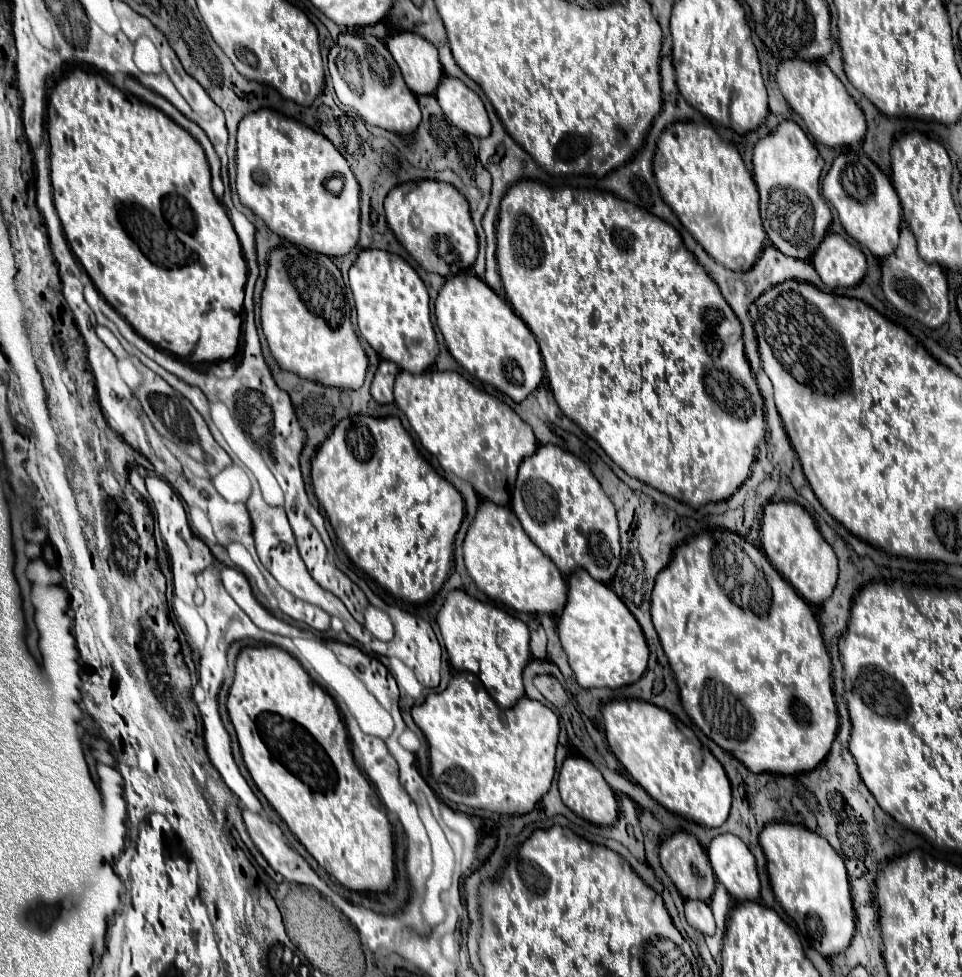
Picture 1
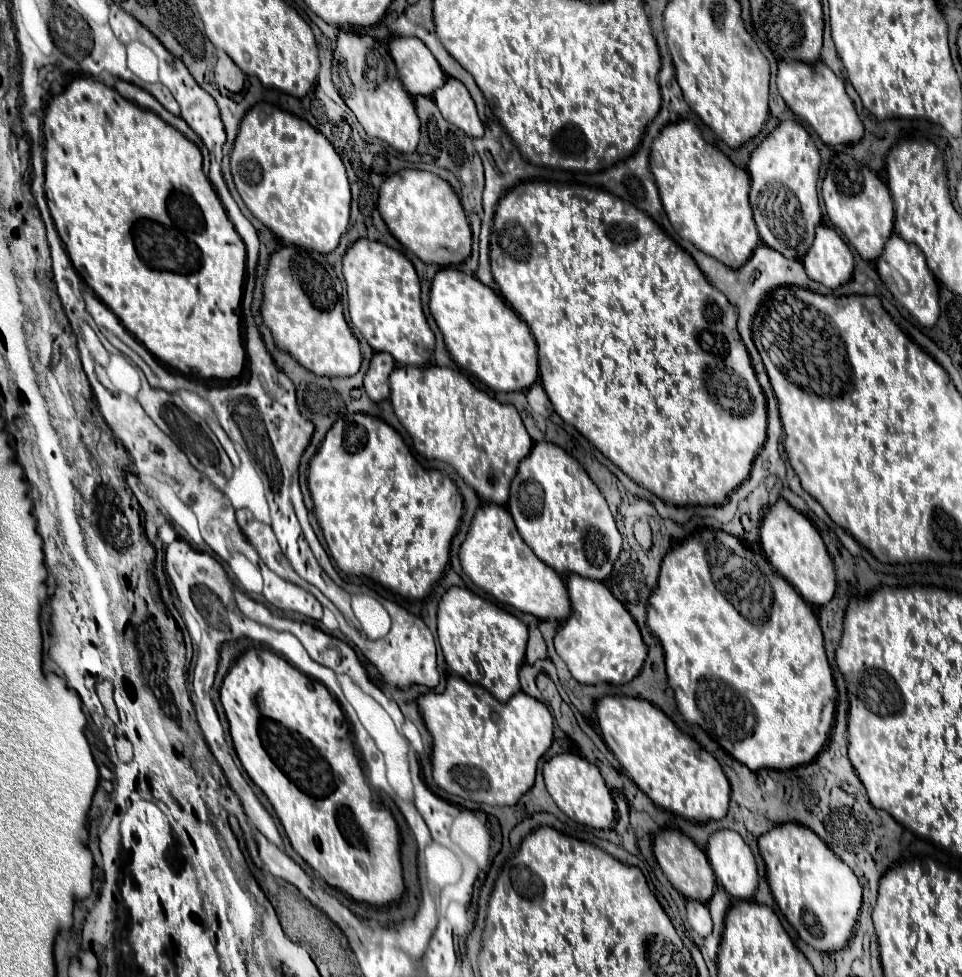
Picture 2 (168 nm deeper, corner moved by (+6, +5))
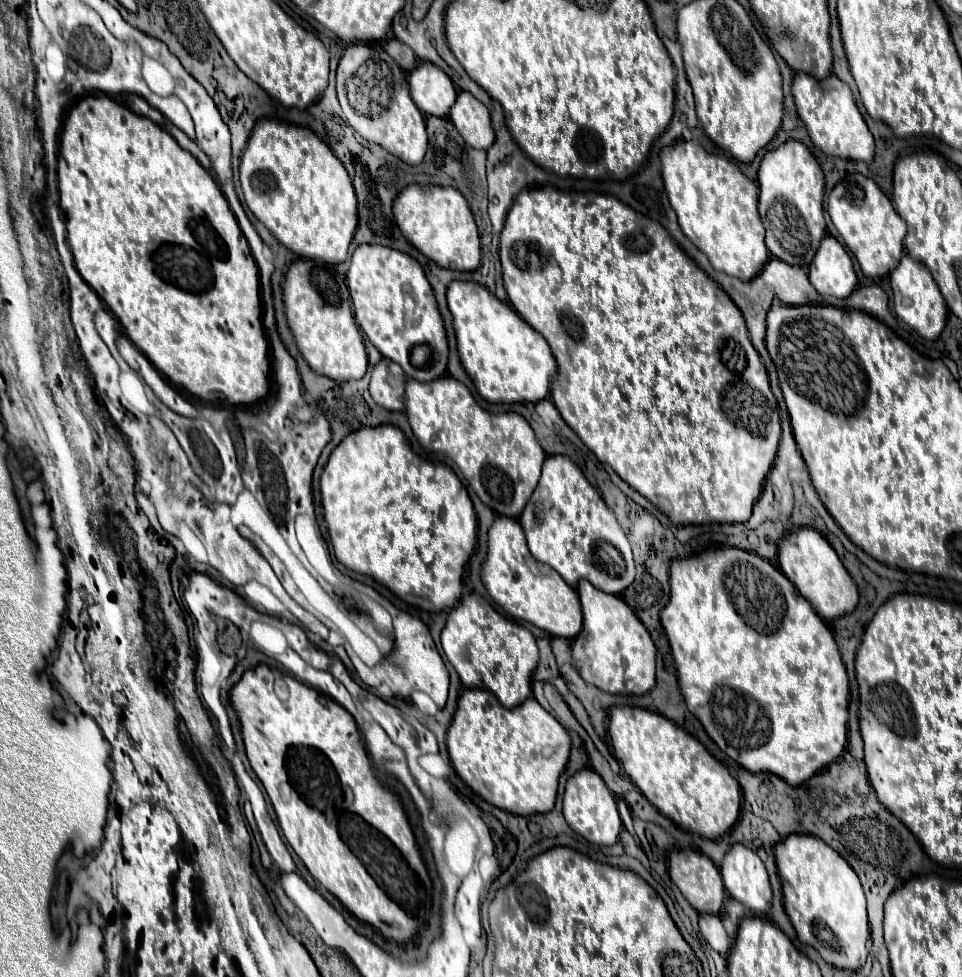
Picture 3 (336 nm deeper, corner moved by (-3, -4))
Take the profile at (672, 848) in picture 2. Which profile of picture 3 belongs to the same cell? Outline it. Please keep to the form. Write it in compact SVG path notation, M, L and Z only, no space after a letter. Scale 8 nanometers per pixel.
M692 849L672 851L668 859L668 873L680 893L698 913L720 913L724 885L720 871L706 855Z

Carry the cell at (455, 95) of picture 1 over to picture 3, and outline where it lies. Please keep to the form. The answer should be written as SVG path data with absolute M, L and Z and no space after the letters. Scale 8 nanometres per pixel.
M460 91L448 117L464 141L474 149L490 149L494 143L494 129L488 109L468 91Z

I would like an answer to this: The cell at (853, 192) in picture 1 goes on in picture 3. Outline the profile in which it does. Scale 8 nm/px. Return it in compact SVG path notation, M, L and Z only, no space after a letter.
M852 173L844 177L828 197L828 215L844 239L846 247L858 259L858 265L864 277L884 277L892 269L896 269L902 249L904 249L904 233L906 225L890 199L880 191L880 187L860 173Z

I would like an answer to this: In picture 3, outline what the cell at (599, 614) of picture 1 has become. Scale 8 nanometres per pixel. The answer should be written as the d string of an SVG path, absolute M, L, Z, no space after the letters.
M580 581L584 627L572 639L572 659L582 679L612 695L646 695L654 687L656 647L644 623L616 595L608 595L588 581Z

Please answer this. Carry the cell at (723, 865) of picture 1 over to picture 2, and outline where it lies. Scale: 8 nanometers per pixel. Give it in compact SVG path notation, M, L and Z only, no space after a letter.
M717 830L709 836L707 858L721 886L739 900L753 900L757 890L757 866L745 840L733 830Z

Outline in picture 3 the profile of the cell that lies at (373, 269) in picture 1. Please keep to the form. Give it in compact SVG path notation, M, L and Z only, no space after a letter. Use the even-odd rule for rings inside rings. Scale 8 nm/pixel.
M358 245L352 263L348 269L348 289L354 303L354 315L364 331L364 335L370 339L370 343L390 361L398 363L404 373L416 381L432 381L446 373L448 365L448 339L444 331L444 321L434 297L434 291L416 259L412 259L408 253L394 251L390 247L378 247L378 245ZM416 347L426 347L428 355L422 361L422 365L412 363L412 351Z

